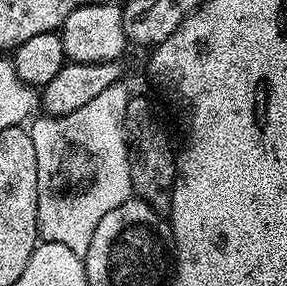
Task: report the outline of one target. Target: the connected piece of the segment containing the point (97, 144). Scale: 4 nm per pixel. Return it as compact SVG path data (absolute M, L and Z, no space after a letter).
M120 81L109 85L82 109L68 115L36 118L29 127L37 153L39 239L65 245L80 257L87 254L93 229L97 229L101 217L133 195L127 135L123 131L125 109L133 95L125 84Z

